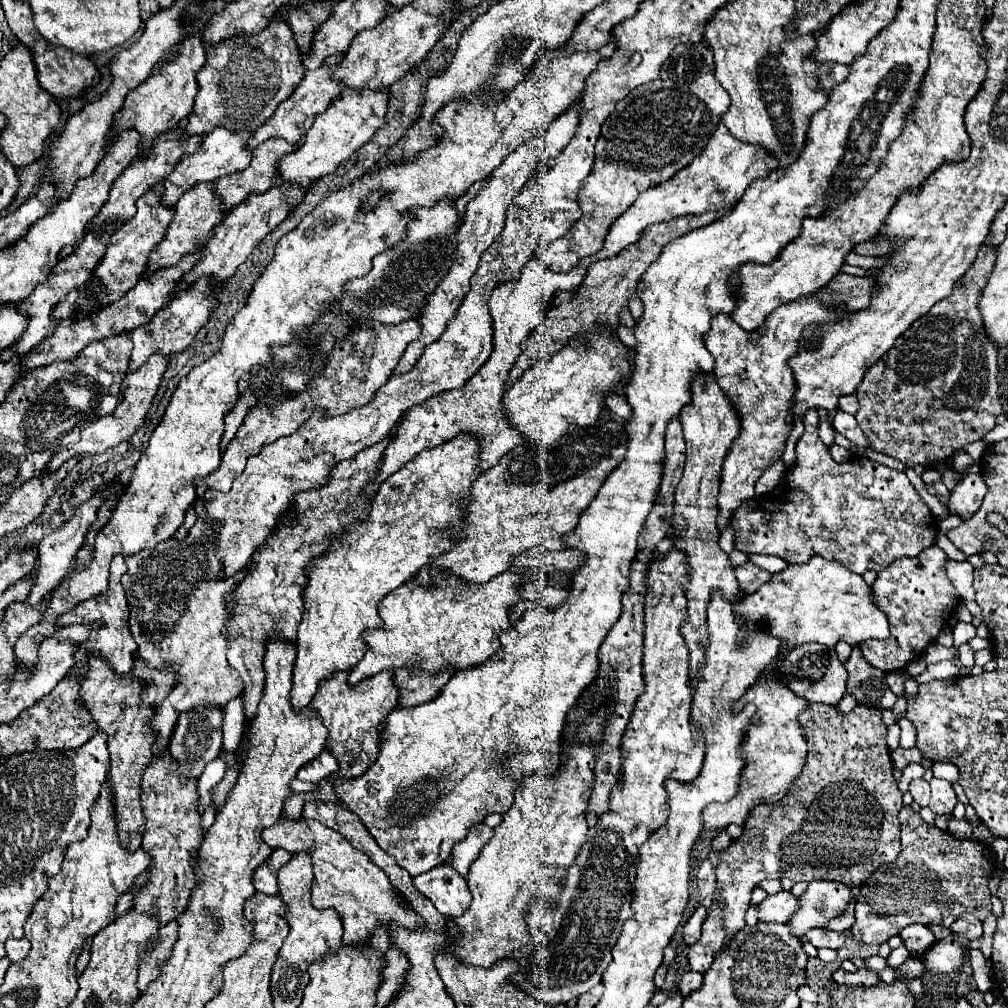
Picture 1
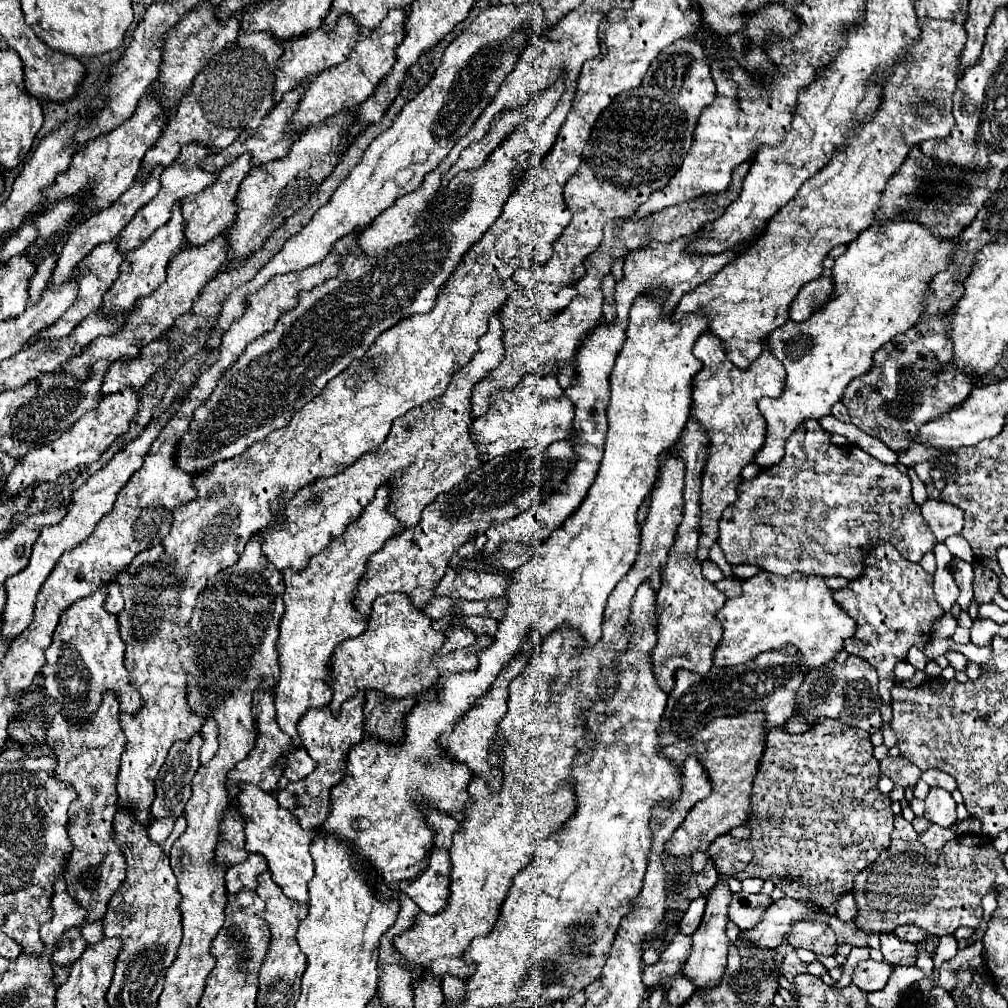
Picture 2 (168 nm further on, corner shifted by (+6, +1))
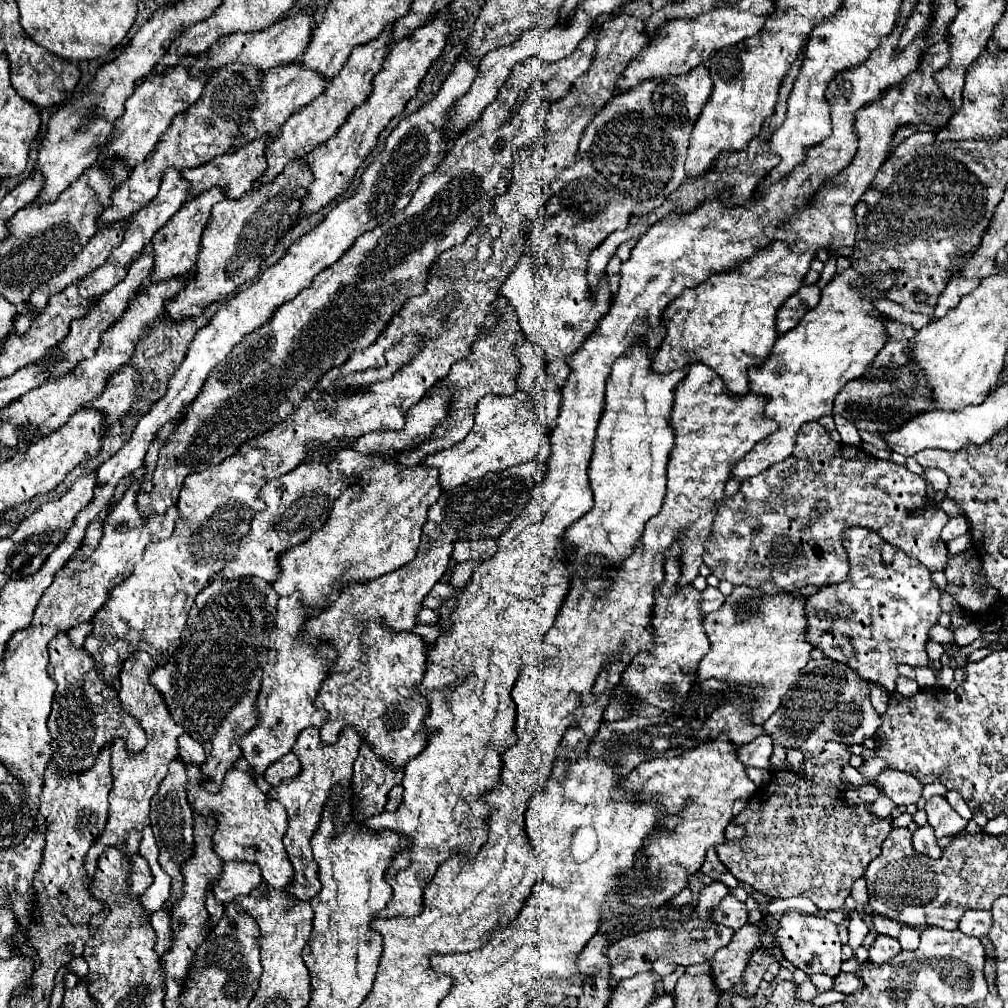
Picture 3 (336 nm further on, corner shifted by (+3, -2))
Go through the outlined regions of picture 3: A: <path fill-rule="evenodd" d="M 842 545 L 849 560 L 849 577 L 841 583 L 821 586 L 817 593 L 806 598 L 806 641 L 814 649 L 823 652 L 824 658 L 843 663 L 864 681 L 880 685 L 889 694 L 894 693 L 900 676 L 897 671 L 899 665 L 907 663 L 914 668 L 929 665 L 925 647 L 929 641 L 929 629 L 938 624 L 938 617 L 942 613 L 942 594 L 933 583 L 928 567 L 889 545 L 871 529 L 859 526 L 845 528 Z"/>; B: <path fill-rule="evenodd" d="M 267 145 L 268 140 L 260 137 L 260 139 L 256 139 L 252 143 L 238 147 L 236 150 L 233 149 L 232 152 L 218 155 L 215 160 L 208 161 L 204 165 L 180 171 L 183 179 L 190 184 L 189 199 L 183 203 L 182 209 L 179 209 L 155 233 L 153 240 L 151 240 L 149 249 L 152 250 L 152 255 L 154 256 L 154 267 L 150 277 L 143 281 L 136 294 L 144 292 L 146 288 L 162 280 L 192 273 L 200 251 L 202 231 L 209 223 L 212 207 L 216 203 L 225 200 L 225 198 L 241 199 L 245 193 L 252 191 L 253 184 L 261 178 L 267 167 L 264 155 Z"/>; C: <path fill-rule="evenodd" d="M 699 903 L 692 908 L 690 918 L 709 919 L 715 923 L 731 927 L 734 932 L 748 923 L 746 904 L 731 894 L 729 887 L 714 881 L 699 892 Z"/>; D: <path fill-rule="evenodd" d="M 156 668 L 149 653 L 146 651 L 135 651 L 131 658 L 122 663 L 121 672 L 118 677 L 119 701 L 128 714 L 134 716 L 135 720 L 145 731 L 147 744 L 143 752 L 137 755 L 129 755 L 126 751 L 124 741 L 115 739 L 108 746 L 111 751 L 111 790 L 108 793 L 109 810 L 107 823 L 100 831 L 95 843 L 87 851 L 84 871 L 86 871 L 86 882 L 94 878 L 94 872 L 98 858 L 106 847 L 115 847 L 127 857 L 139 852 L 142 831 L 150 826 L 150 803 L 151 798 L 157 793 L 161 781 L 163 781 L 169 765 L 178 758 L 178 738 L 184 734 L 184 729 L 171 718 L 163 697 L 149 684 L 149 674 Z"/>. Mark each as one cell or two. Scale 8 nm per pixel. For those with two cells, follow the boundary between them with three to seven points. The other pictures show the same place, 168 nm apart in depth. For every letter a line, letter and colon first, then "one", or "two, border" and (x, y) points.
A: one
B: two, border (225, 197), (218, 187), (210, 186), (201, 194), (189, 199)
C: two, border (730, 893), (710, 910), (710, 917)
D: one

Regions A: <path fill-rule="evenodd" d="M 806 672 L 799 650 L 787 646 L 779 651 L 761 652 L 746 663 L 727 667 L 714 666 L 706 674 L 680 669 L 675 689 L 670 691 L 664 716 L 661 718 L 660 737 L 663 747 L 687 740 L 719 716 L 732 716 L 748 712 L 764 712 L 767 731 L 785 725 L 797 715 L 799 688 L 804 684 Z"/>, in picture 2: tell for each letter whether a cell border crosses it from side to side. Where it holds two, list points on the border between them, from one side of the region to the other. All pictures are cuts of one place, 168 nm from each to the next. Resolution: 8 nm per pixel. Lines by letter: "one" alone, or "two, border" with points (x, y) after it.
A: one

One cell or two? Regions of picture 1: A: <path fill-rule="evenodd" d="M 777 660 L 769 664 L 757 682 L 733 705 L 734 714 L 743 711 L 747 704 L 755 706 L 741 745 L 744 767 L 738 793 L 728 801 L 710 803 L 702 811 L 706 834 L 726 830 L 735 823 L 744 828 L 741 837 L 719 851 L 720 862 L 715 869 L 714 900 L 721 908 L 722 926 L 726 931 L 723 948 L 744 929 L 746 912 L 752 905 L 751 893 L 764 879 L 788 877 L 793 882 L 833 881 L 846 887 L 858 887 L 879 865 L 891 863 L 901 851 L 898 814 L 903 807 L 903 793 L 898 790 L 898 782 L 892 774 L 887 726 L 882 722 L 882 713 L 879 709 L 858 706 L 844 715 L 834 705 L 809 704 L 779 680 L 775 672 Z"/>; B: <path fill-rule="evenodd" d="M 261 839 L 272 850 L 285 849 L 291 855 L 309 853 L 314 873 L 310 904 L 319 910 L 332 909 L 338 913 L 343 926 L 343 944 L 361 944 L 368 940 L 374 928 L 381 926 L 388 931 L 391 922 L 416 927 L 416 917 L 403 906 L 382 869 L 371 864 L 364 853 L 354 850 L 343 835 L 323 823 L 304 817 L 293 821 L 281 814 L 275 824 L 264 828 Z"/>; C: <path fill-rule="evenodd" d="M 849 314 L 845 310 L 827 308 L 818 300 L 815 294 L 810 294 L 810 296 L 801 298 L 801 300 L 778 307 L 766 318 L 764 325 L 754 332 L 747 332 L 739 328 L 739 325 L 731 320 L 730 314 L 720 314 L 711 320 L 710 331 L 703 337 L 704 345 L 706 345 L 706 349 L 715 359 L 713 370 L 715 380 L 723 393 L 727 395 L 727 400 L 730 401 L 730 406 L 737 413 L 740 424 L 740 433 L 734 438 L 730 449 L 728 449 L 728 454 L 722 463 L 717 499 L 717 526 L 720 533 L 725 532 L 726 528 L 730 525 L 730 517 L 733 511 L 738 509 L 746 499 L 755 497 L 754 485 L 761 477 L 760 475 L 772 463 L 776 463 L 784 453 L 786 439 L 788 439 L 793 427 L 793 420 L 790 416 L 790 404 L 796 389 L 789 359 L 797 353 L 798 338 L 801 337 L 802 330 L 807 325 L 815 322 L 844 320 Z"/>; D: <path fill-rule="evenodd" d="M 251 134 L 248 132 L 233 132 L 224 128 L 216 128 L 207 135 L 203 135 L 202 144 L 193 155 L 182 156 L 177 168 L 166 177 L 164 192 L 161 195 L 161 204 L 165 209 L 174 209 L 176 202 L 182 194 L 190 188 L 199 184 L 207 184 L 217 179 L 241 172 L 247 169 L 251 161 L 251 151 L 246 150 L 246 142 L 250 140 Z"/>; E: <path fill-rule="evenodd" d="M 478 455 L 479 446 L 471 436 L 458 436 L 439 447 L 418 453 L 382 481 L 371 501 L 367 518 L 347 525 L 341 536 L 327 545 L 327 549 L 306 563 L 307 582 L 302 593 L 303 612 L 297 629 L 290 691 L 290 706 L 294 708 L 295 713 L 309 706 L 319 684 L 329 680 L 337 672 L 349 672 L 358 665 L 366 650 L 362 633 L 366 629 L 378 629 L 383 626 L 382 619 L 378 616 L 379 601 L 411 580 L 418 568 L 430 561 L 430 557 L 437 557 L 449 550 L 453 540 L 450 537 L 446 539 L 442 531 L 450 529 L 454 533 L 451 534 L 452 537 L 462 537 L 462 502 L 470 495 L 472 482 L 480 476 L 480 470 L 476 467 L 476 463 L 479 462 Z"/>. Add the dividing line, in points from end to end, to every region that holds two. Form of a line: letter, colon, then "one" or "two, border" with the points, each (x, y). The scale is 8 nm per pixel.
A: two, border (808, 703), (797, 717), (806, 744), (801, 770), (779, 800), (758, 804), (743, 825)
B: one
C: one
D: one
E: one

